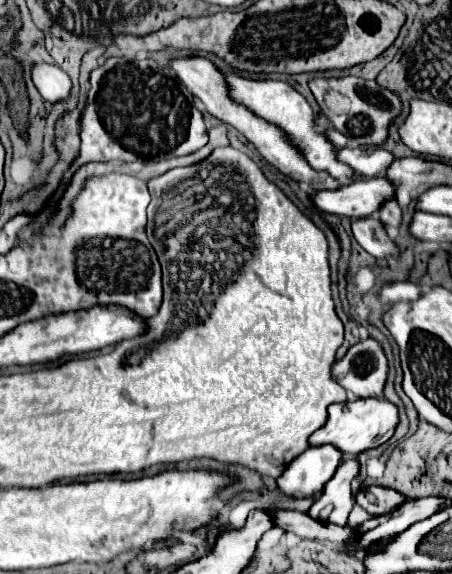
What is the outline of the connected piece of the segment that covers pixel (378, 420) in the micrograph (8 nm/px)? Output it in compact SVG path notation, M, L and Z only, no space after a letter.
M360 398L356 402L340 402L328 408L328 422L312 434L312 446L334 444L348 454L360 454L388 442L398 426L398 408L384 398Z

